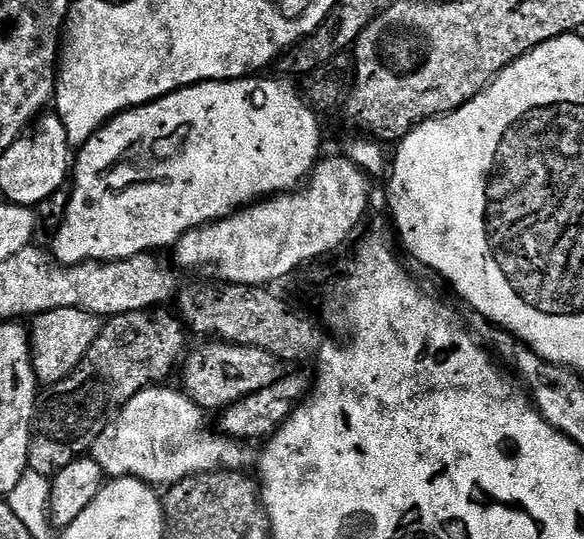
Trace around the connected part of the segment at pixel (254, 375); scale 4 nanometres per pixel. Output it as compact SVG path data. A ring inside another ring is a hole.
M206 342L203 348L198 348L194 353L181 361L180 376L182 372L181 391L186 393L187 398L196 402L204 410L221 410L229 404L248 398L248 394L256 394L256 390L264 390L264 386L272 386L280 378L280 361L271 352L265 352L259 348L245 348L243 344L228 344L225 342Z

